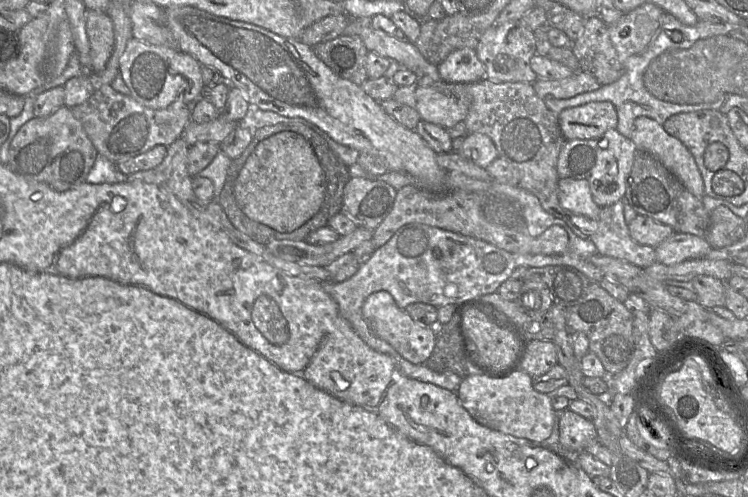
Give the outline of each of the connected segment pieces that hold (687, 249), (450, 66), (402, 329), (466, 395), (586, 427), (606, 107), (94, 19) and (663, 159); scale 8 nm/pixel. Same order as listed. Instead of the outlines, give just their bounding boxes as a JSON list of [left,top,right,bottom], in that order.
[[655,233,711,265],[437,48,486,83],[362,291,436,364],[456,369,556,443],[559,409,598,454],[558,101,618,141],[87,10,115,73],[630,116,705,198]]

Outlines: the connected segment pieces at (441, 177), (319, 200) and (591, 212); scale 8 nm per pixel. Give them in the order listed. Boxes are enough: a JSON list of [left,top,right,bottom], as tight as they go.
[[163,6,446,191],[234,132,326,232],[558,179,601,219]]

